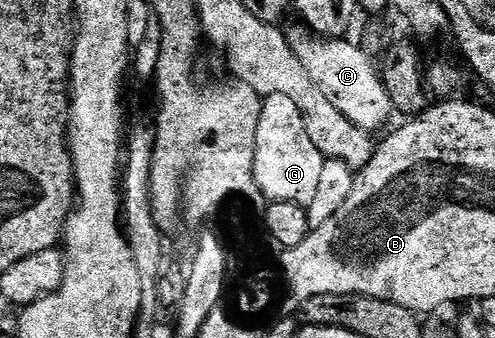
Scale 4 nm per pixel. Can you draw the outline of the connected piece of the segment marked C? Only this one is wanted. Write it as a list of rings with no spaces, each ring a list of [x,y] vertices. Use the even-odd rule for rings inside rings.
[[[303,25],[287,28],[286,34],[290,49],[294,49],[298,61],[302,61],[314,85],[322,89],[326,101],[330,101],[330,105],[334,105],[334,109],[338,109],[342,117],[354,121],[354,125],[369,133],[385,130],[383,127],[387,125],[388,118],[394,115],[394,108],[384,88],[381,72],[372,57],[355,42],[348,43],[347,38],[326,39],[313,35]]]

